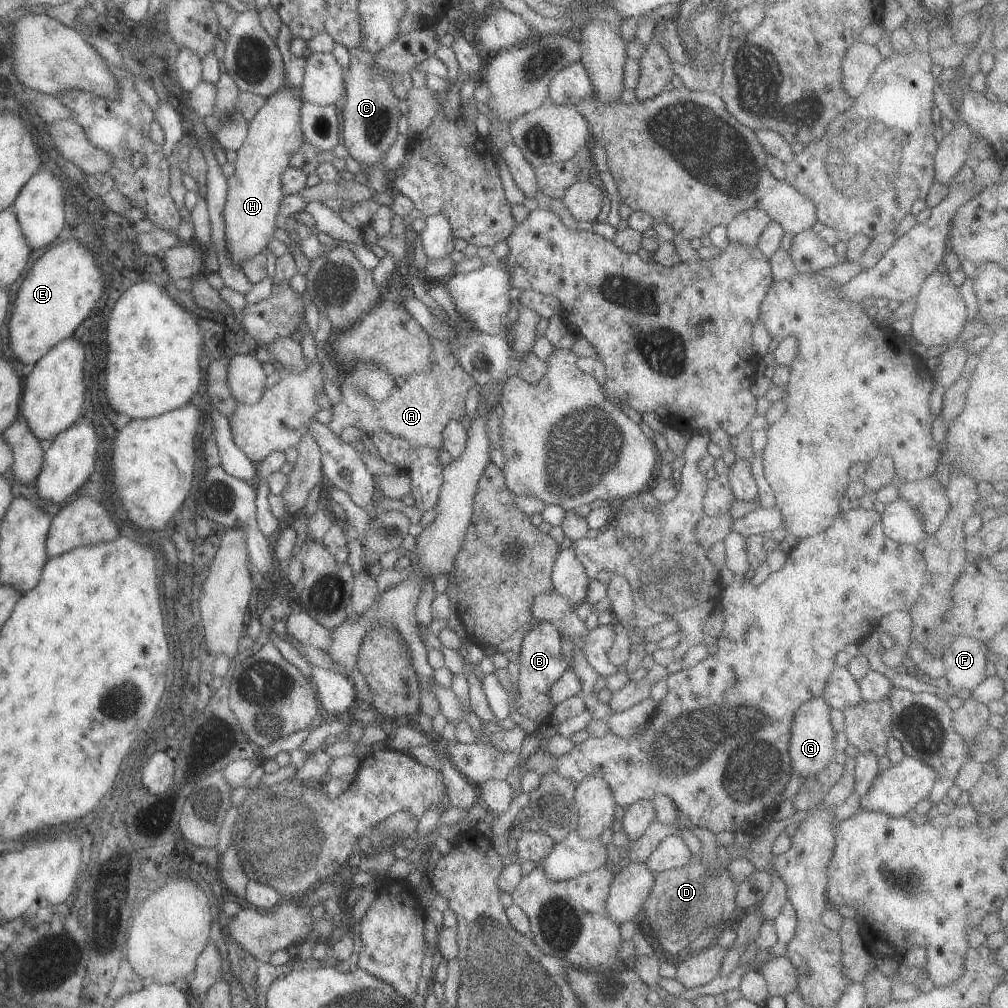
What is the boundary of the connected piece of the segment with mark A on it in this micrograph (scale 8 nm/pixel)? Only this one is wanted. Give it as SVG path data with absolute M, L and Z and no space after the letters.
M430 338L430 343L430 369L423 373L394 377L394 387L382 401L373 402L373 399L357 390L345 374L338 386L341 400L330 407L329 430L334 435L339 435L347 426L355 426L364 434L385 431L402 438L414 448L431 447L439 450L442 446L443 427L446 422L461 420L461 416L465 414L463 399L475 382L459 366L446 343L434 338Z

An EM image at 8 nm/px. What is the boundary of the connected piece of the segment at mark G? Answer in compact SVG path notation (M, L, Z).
M815 697L801 704L791 721L791 738L788 740L787 750L790 758L791 776L801 780L813 777L820 773L829 763L839 758L834 749L834 732L831 729L827 703L819 697Z

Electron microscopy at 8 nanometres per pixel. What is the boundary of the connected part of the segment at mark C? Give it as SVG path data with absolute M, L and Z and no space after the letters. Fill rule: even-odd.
M357 47L348 48L348 53L349 65L343 77L345 104L341 112L341 142L350 158L363 168L359 178L375 194L390 186L385 182L390 182L391 174L380 164L380 159L398 134L396 122L403 113L402 102L391 91L395 79L374 69L374 55Z

